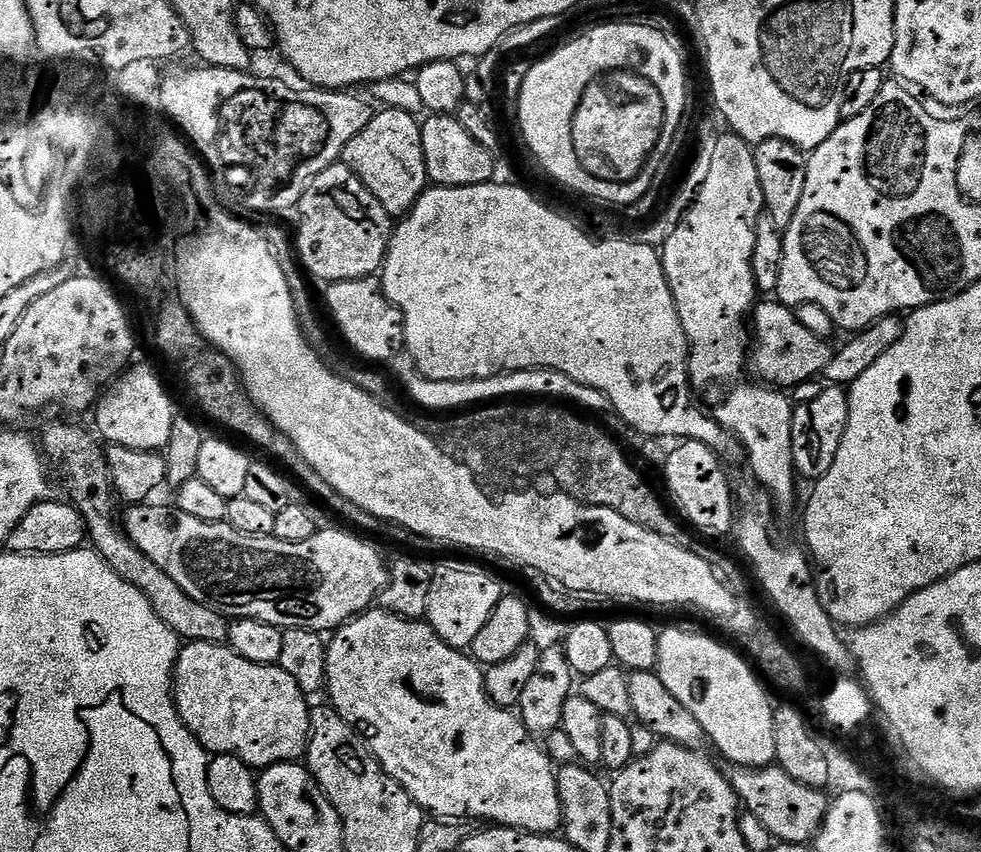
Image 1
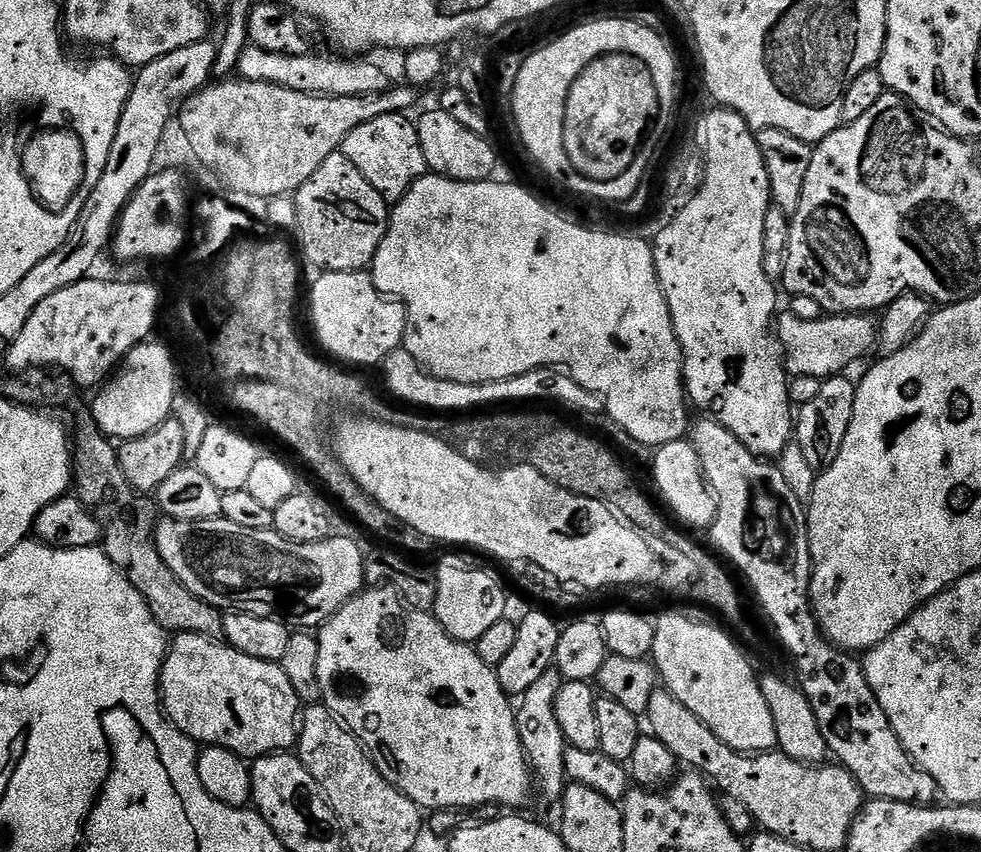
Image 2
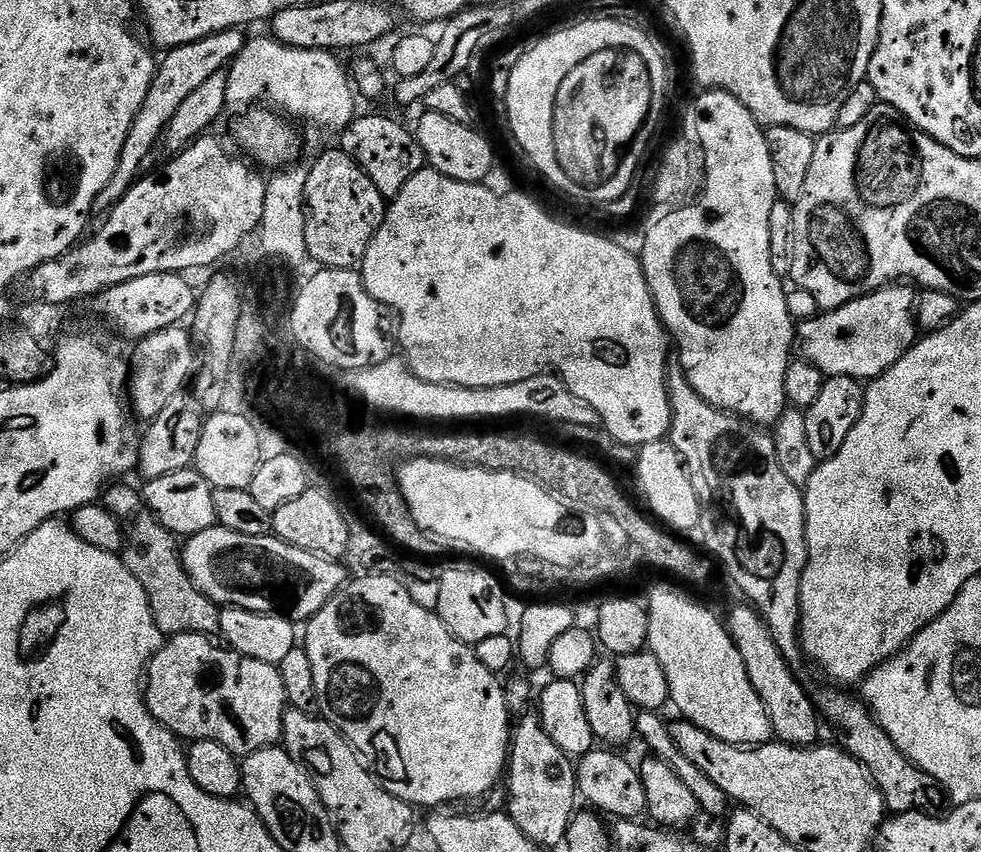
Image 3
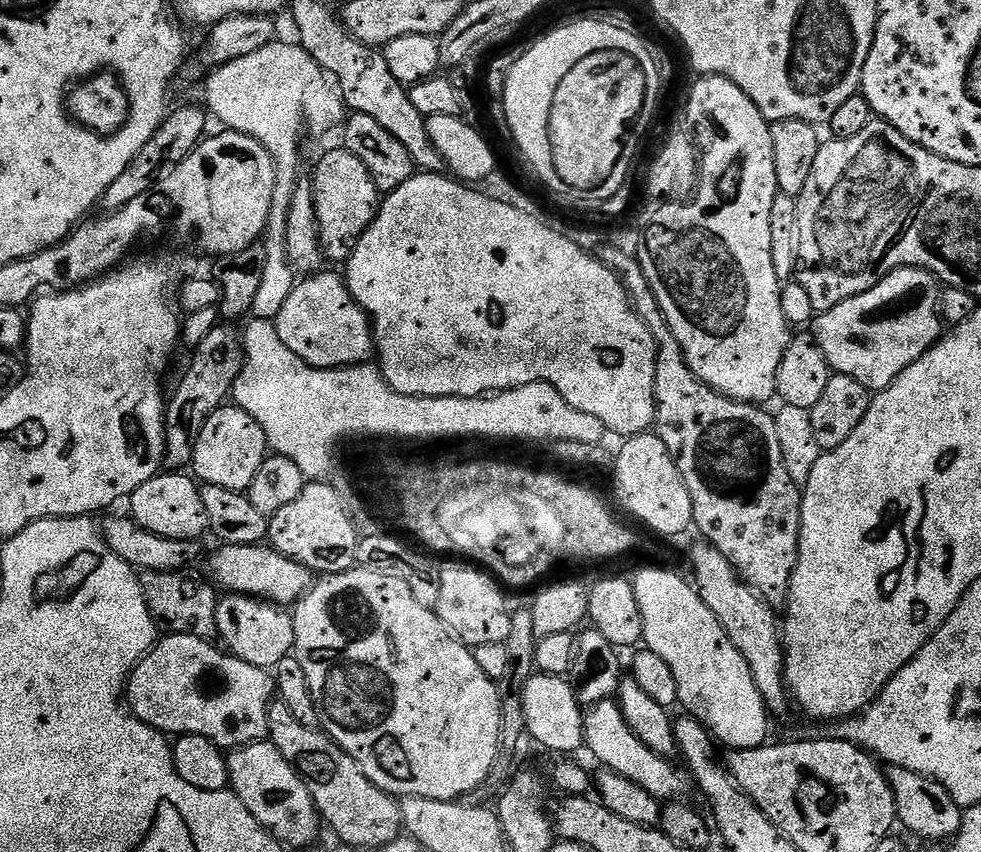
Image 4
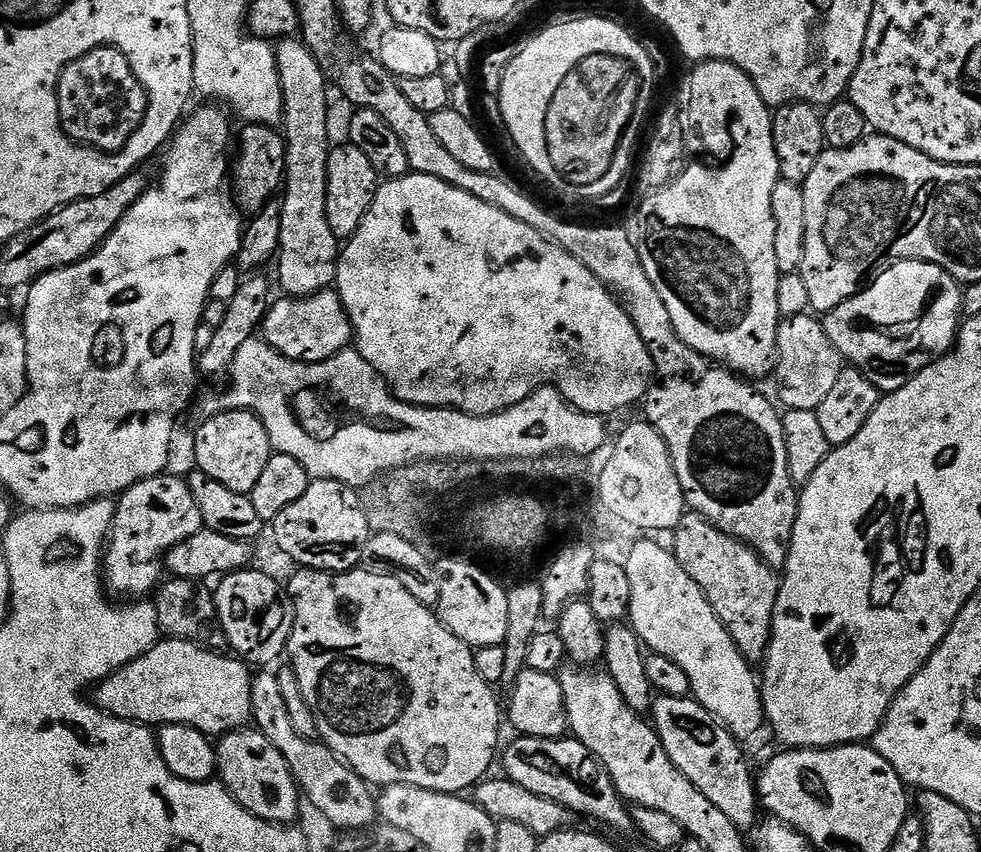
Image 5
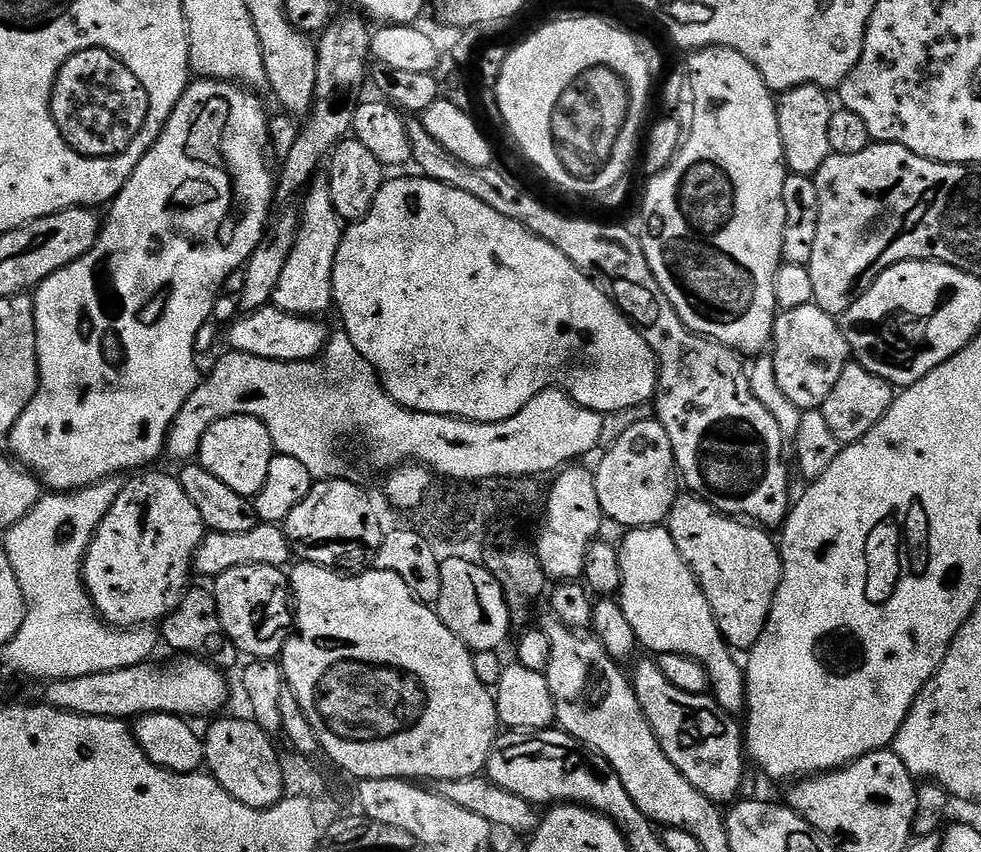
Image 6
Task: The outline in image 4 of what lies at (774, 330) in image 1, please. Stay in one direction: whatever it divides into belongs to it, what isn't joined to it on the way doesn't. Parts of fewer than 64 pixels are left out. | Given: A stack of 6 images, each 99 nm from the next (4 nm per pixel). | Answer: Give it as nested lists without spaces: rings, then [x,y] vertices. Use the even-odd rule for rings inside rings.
[[[899,268],[866,294],[846,298],[846,302],[819,313],[810,325],[811,339],[822,350],[833,373],[858,378],[873,393],[881,392],[940,339],[941,291],[936,275],[925,268]]]

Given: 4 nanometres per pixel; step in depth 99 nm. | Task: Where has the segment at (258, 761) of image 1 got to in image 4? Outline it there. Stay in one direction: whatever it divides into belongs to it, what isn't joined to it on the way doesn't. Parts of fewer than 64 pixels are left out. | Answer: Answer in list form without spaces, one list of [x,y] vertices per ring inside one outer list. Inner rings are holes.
[[[168,634],[138,661],[126,685],[126,704],[132,715],[151,728],[176,736],[201,736],[225,750],[244,748],[268,740],[268,707],[274,699],[274,676],[269,669],[250,666],[242,658],[216,649],[215,643],[197,636]]]

